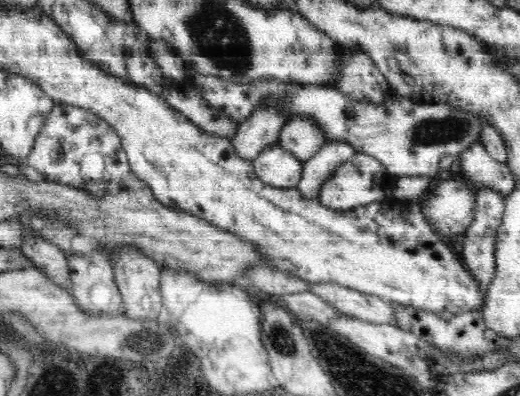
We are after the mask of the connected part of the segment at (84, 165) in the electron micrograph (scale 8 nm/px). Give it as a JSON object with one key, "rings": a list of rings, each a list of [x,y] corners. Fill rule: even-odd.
{"rings":[[[56,103],[48,113],[25,164],[43,174],[47,182],[57,182],[83,190],[89,183],[109,182],[122,188],[134,180],[126,153],[111,124],[89,110]]]}

